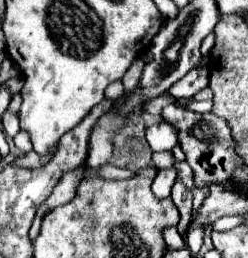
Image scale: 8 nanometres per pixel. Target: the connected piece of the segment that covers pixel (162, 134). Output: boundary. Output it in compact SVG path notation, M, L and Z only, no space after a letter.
M168 121L154 123L154 125L146 127L146 141L153 152L170 151L180 145L178 127Z

